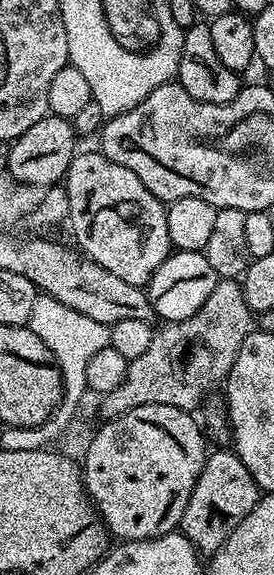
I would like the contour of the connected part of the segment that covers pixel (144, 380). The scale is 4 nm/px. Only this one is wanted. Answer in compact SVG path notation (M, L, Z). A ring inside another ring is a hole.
M219 279L196 315L163 324L163 329L155 332L152 343L148 343L148 351L128 362L125 381L101 398L103 418L119 417L145 405L198 409L207 400L206 392L217 381L219 384L229 377L232 363L236 363L236 355L252 331L250 320L252 314L241 284L234 279Z

